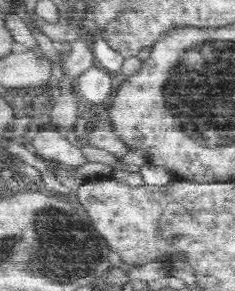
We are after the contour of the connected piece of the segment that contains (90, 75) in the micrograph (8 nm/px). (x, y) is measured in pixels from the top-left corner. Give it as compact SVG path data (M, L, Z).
M92 67L75 81L77 93L84 106L89 104L107 104L110 98L111 77L103 68Z

